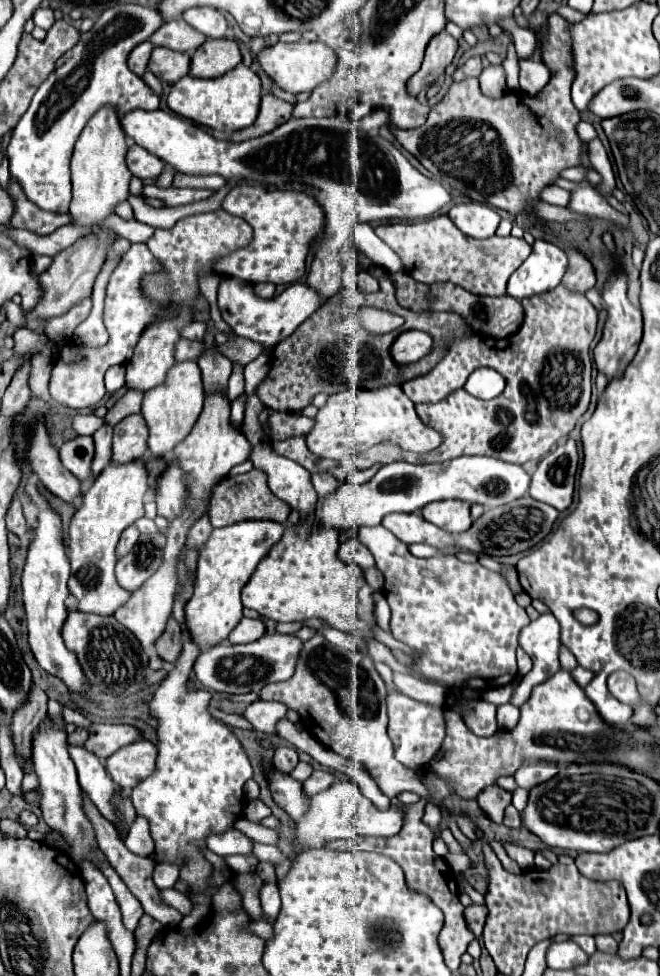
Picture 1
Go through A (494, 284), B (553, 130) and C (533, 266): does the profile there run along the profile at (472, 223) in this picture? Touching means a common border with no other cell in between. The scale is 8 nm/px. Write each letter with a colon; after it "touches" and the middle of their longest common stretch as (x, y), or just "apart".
A: touches (465, 233)
B: touches (483, 203)
C: apart

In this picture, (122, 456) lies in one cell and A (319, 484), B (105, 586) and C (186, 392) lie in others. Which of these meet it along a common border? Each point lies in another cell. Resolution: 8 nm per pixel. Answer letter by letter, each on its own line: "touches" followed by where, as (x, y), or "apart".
A: apart
B: touches (126, 463)
C: touches (147, 430)

